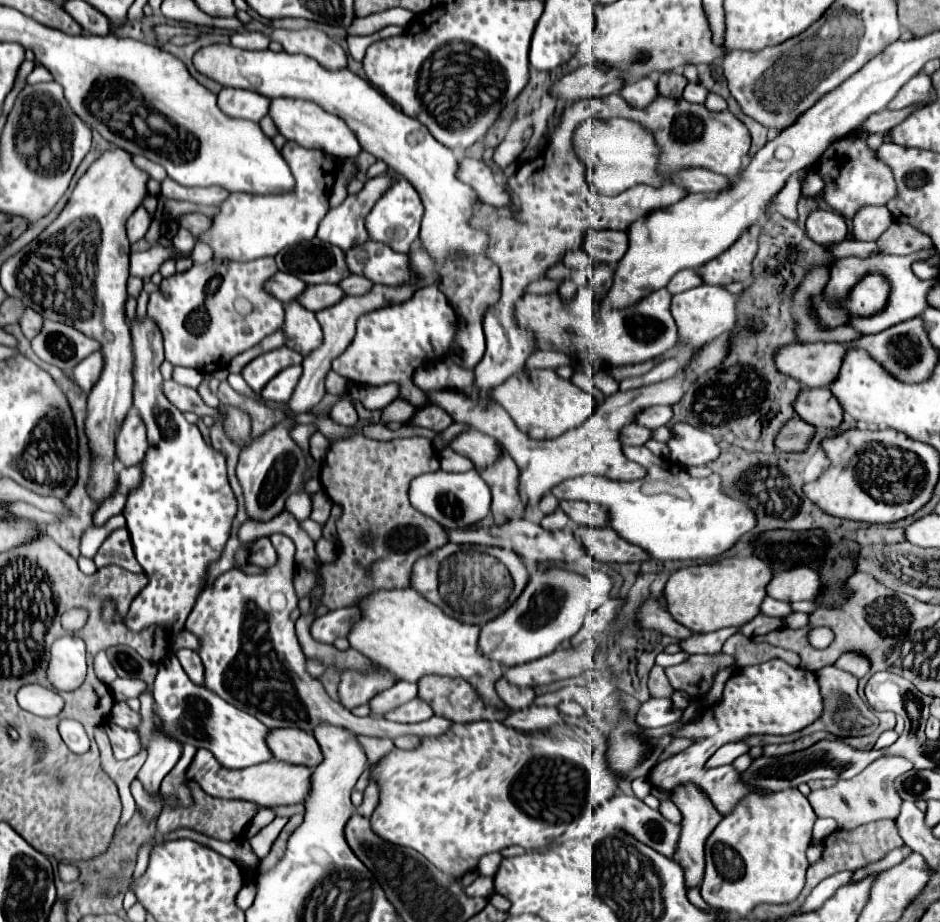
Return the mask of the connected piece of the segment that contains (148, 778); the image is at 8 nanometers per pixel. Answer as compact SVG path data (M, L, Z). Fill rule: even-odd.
M155 733L151 737L151 743L147 745L147 761L143 763L141 771L137 773L137 779L143 783L143 789L155 797L159 795L159 785L163 777L173 769L173 765L181 757L181 747L177 741L163 737L163 733Z

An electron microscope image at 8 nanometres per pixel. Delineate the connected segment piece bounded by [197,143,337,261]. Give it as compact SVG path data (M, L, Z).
M285 143L281 153L295 177L295 189L279 195L229 193L227 201L219 205L217 215L211 217L211 229L197 237L197 241L213 249L213 257L223 257L223 261L253 261L273 257L289 245L315 237L317 225L329 207L329 187L335 183L337 163L323 151L303 149L295 143Z

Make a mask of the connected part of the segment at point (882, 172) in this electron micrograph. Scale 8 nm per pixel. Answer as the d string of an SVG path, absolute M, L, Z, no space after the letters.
M853 133L837 143L833 143L833 159L825 155L819 163L819 169L827 181L825 201L843 217L853 219L853 215L863 205L885 205L895 197L895 181L891 169L875 159L875 151L865 145L865 133Z

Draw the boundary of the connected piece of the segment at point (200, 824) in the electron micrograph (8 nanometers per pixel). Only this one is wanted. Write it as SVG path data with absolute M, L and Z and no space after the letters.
M191 781L191 791L195 797L195 803L187 809L163 809L163 813L159 815L159 835L167 835L175 829L195 829L197 833L203 833L207 837L219 839L219 841L233 841L233 839L241 839L247 823L255 817L257 813L257 805L249 803L249 801L237 801L237 799L217 799L211 797L207 793L203 793L203 789Z

